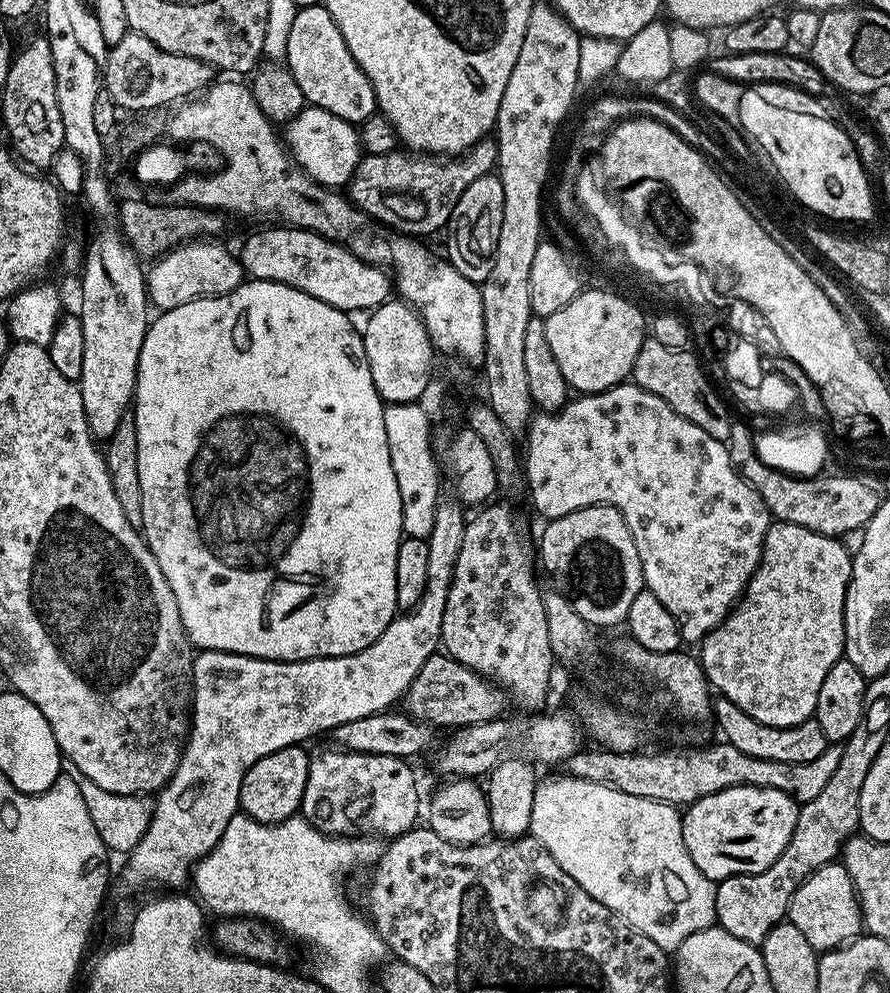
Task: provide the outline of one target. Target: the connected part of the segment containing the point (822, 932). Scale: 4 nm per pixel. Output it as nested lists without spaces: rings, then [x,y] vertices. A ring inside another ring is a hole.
[[[833,862],[822,866],[796,885],[786,920],[802,930],[806,942],[810,942],[817,953],[827,952],[861,935],[860,899],[856,896],[856,887],[843,863]]]

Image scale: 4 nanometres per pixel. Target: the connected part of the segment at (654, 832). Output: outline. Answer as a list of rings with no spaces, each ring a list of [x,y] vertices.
[[[559,774],[553,780],[541,779],[536,785],[530,836],[558,862],[566,875],[571,876],[586,894],[602,902],[634,930],[646,934],[650,942],[658,942],[665,950],[675,950],[692,932],[716,924],[716,884],[690,858],[682,838],[682,812],[675,804],[650,798],[634,798],[610,786],[598,786],[586,778]]]

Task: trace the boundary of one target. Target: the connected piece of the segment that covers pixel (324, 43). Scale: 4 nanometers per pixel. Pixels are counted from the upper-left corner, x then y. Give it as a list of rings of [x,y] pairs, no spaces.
[[[318,2],[314,6],[297,11],[294,27],[290,30],[286,66],[294,74],[294,82],[298,82],[298,86],[302,86],[304,99],[311,107],[330,110],[330,114],[338,114],[338,118],[357,126],[363,124],[366,118],[377,115],[374,86],[370,86],[370,78],[366,78],[362,66],[358,66],[358,62],[354,62],[354,54],[350,54],[334,18],[330,18],[328,9],[324,7],[323,3]]]

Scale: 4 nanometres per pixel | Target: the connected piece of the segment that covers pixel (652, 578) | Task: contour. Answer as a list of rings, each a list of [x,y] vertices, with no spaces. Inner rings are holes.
[[[631,382],[615,384],[613,388],[607,388],[605,392],[590,392],[577,395],[575,398],[569,399],[568,403],[565,404],[564,407],[559,408],[557,412],[537,411],[535,415],[533,415],[532,420],[528,423],[526,439],[528,439],[528,441],[526,441],[525,444],[522,444],[522,475],[526,481],[526,493],[528,492],[529,498],[532,499],[532,504],[536,507],[538,515],[544,516],[543,519],[545,521],[550,521],[562,518],[566,514],[570,514],[574,510],[585,508],[586,506],[594,506],[595,504],[609,504],[610,506],[614,506],[622,514],[622,518],[626,522],[626,526],[634,538],[634,546],[638,546],[638,558],[642,562],[642,574],[644,575],[644,588],[647,589],[647,591],[652,592],[654,598],[658,598],[658,602],[662,602],[662,606],[666,606],[666,610],[670,610],[670,614],[674,614],[674,618],[680,627],[681,641],[688,642],[688,640],[693,640],[693,642],[699,642],[703,640],[707,632],[712,632],[724,621],[725,617],[732,611],[737,601],[741,599],[744,587],[748,584],[749,577],[751,577],[753,572],[759,567],[760,554],[764,549],[764,538],[768,533],[768,526],[770,523],[770,513],[766,506],[766,502],[762,502],[758,490],[751,488],[751,486],[740,477],[740,473],[736,471],[736,467],[730,462],[730,454],[728,453],[728,446],[725,441],[719,440],[718,438],[710,438],[710,434],[706,434],[706,430],[701,430],[699,426],[694,426],[694,422],[682,418],[682,414],[678,414],[669,404],[662,402],[662,398],[658,398],[658,394],[650,394],[650,390],[642,390],[638,385]]]

